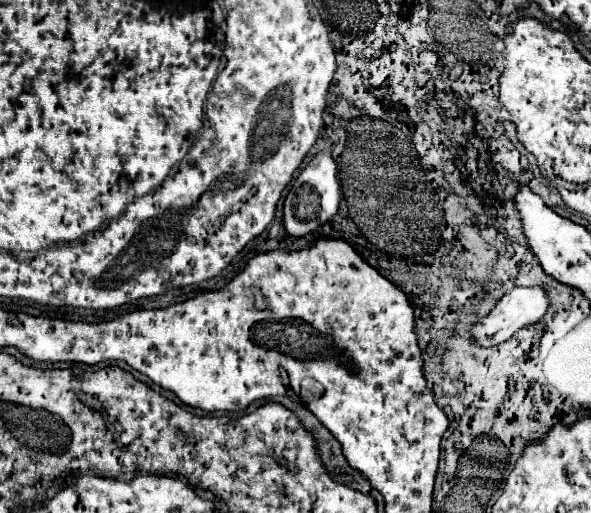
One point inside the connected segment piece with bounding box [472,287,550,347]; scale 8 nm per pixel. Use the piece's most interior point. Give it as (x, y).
(523, 306)

